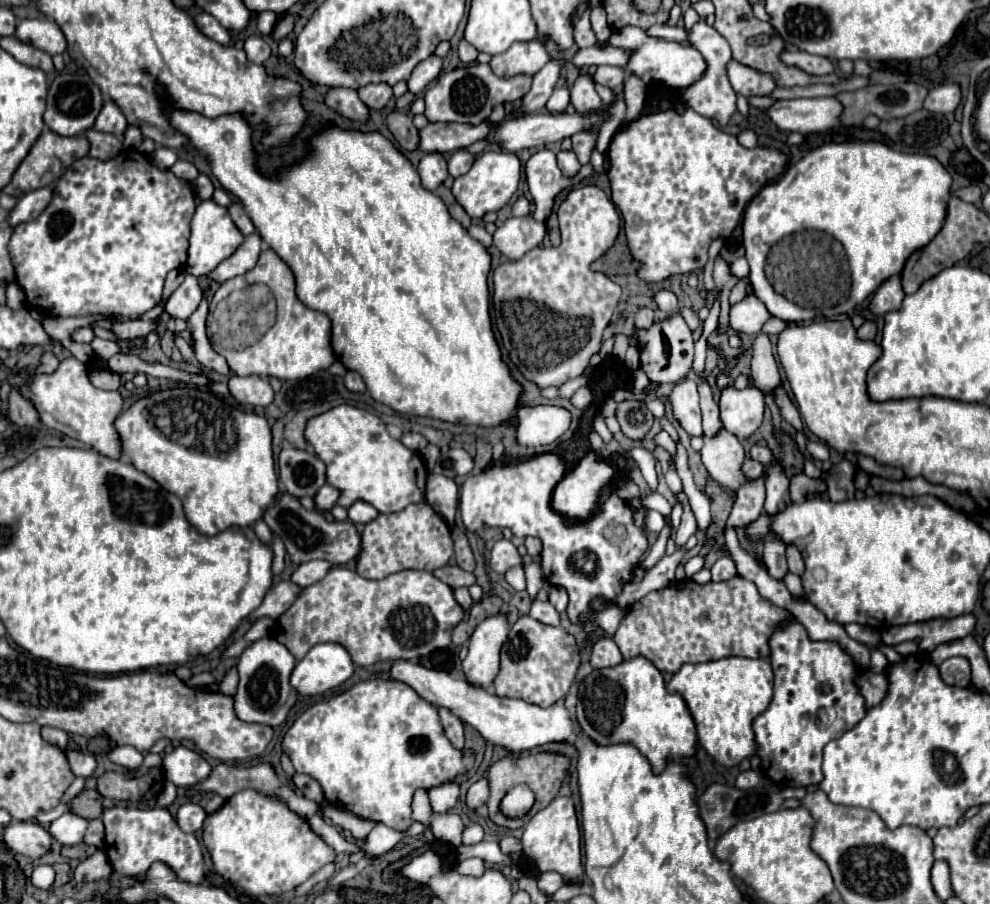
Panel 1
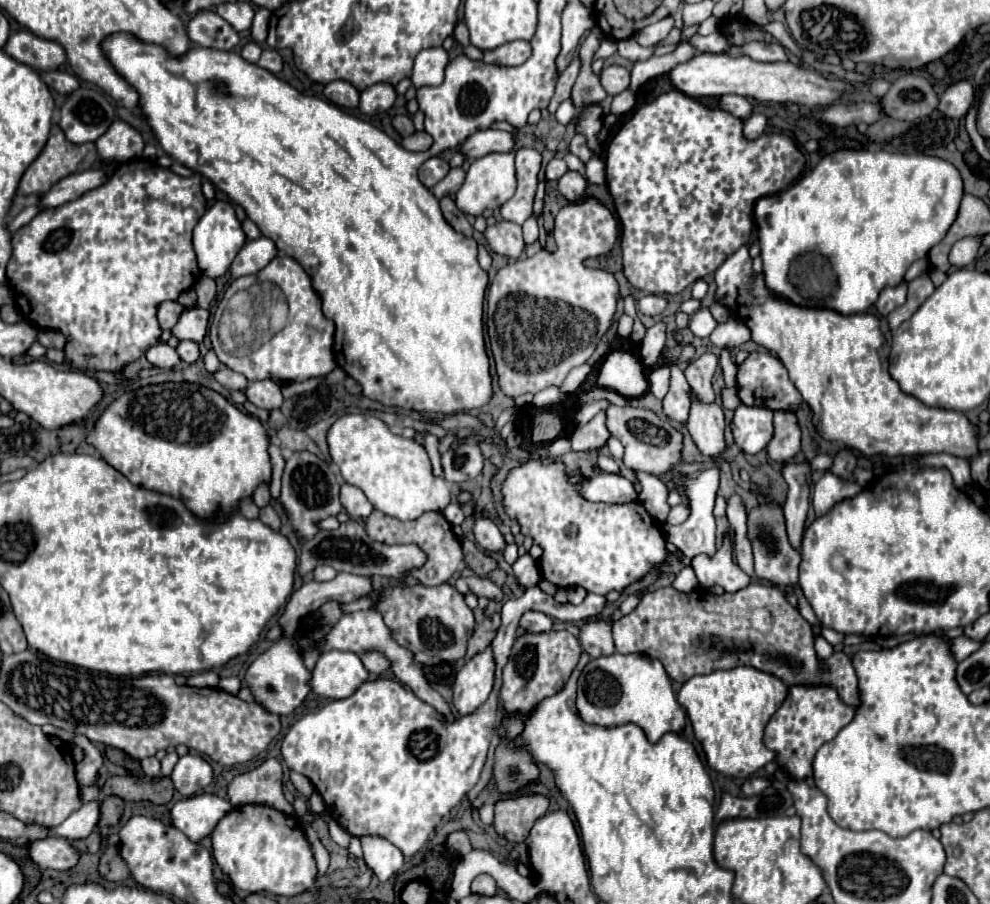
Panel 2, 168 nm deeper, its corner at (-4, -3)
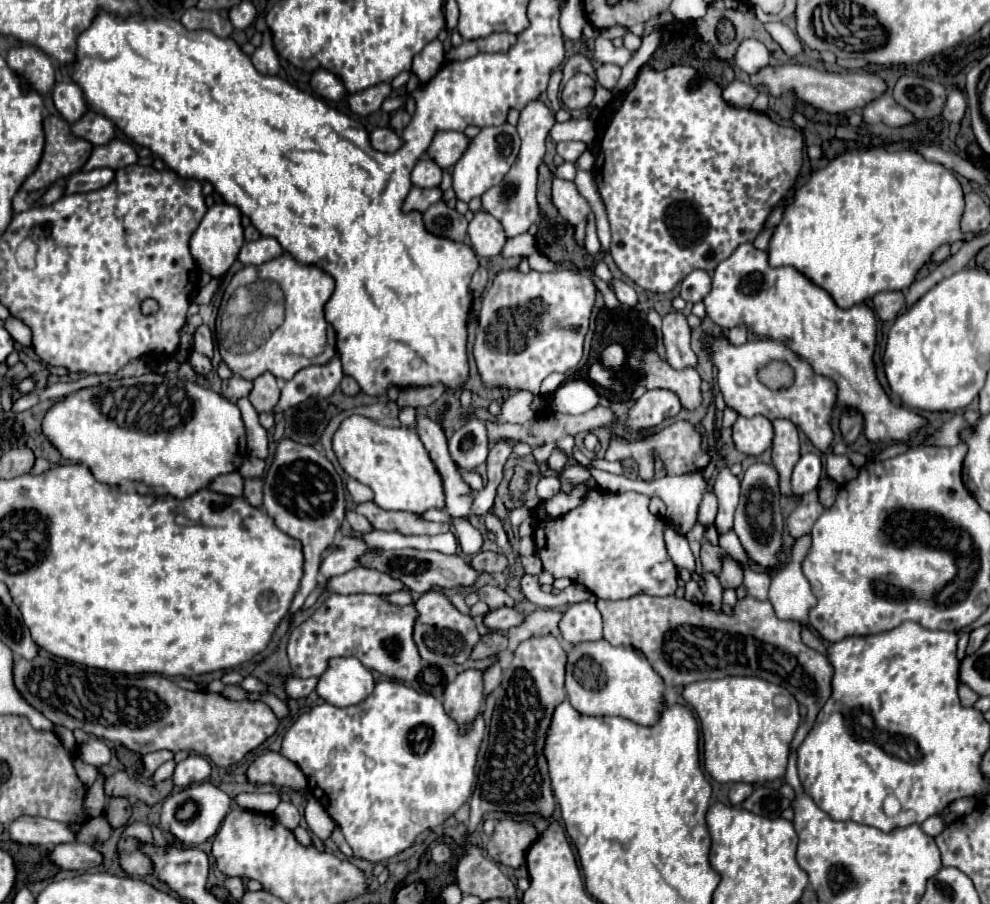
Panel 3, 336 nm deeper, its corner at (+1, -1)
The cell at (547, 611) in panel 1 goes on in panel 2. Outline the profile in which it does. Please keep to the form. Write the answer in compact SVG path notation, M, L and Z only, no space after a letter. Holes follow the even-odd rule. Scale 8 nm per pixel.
M525 612L521 616L521 628L529 632L549 632L553 630L553 620L541 612Z

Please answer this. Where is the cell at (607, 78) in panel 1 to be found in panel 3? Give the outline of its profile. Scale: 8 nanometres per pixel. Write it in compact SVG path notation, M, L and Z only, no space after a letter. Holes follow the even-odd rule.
M604 64L596 70L596 80L606 90L614 90L618 78L620 78L620 68L614 64Z

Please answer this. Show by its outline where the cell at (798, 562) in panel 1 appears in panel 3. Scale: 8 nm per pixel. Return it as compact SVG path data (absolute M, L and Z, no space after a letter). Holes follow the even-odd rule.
M804 454L792 472L792 490L796 496L806 494L818 486L822 478L822 462L818 454Z

